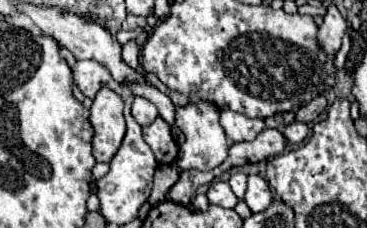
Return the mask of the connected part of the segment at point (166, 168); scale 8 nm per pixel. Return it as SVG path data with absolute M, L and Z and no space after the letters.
M176 162L172 164L160 164L153 178L153 187L148 198L152 206L160 204L166 198L166 192L176 183L179 177L179 167Z

